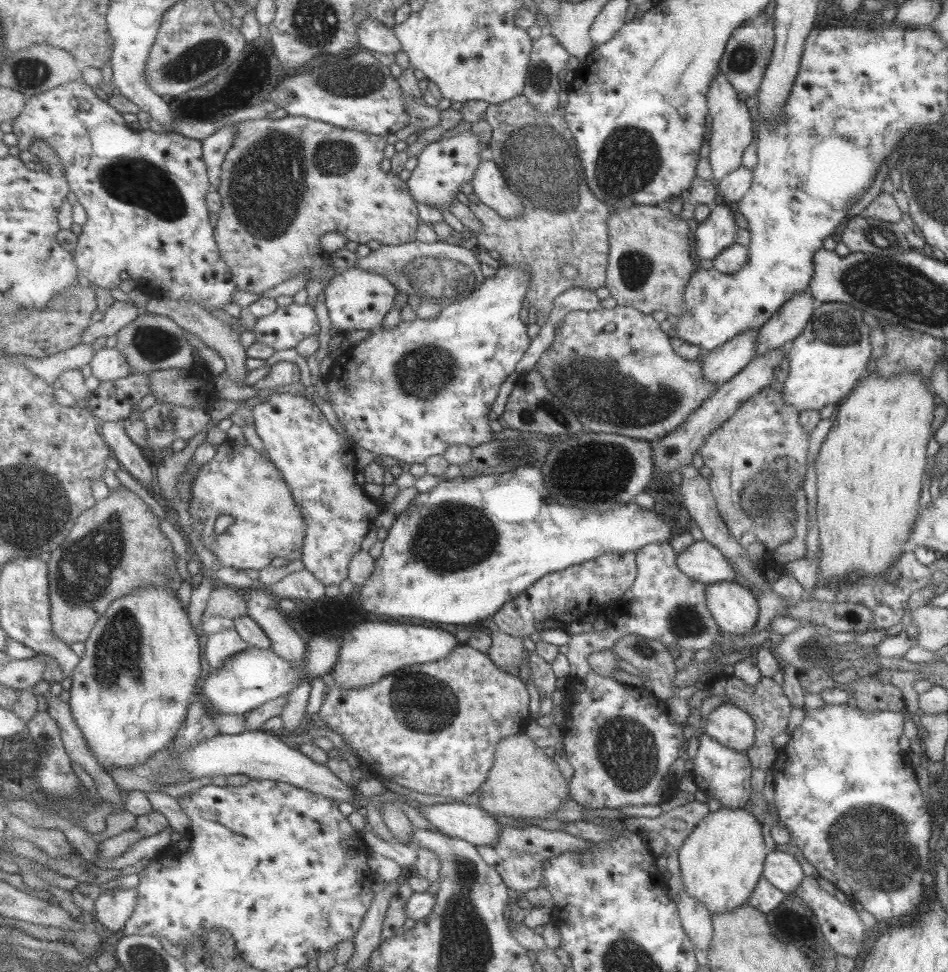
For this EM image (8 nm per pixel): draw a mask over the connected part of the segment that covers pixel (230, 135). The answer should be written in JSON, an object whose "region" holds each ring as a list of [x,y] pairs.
{"region":[[[238,123],[221,127],[215,134],[203,141],[204,159],[208,167],[210,181],[215,190],[218,190],[218,186],[221,184],[223,164],[237,135]]]}

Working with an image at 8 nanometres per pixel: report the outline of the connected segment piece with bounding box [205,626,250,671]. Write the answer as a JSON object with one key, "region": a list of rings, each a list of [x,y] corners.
{"region":[[[236,627],[225,628],[207,636],[205,657],[212,671],[223,668],[226,660],[250,647],[236,631]]]}

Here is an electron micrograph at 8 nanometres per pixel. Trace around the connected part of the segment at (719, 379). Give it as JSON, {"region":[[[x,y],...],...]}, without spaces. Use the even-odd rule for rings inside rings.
{"region":[[[758,330],[740,332],[700,359],[703,380],[717,388],[738,374],[754,357]]]}

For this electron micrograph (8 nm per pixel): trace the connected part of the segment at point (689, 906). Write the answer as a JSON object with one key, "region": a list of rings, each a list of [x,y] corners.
{"region":[[[685,889],[679,892],[676,902],[680,926],[697,950],[706,951],[712,937],[709,911],[705,905],[687,896]]]}

